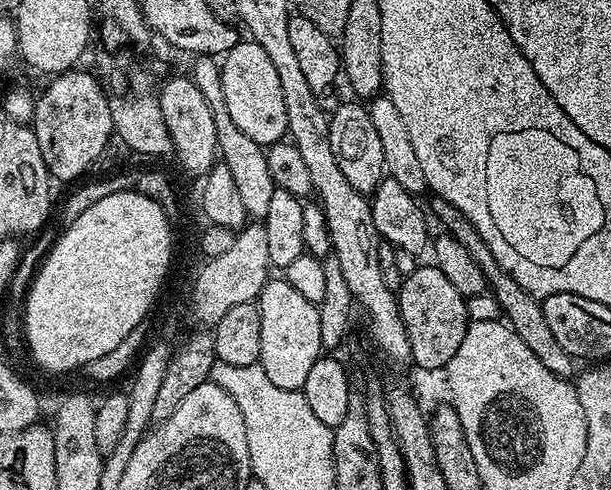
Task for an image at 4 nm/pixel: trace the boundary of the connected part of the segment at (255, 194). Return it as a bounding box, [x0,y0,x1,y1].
[188,55,276,219]

